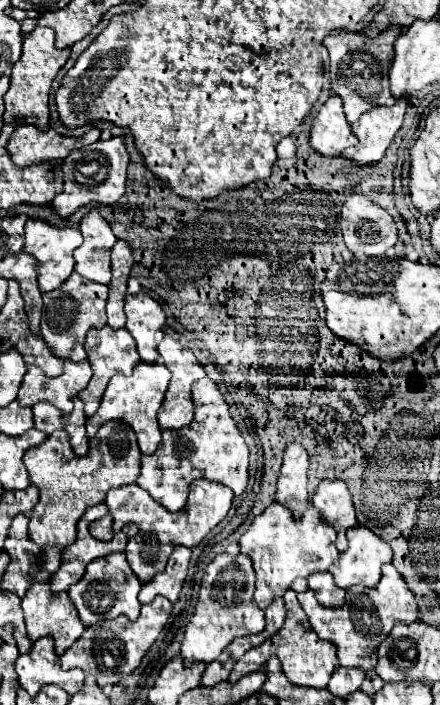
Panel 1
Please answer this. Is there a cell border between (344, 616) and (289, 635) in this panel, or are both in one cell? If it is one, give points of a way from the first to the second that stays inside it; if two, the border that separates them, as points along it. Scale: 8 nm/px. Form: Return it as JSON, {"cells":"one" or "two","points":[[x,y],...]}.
{"cells":"two","points":[[297,593],[301,609],[304,609],[313,633],[316,633],[317,637],[320,637],[322,640],[331,642],[336,647],[338,666]]}

